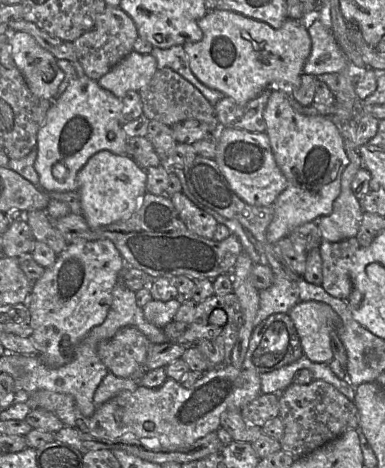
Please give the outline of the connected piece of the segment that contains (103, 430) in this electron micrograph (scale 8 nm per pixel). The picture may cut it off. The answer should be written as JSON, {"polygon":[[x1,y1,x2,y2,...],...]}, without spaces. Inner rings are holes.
{"polygon":[[228,365,224,368,219,369,208,369,205,371,200,379,198,379,194,385,191,387,184,387,180,385,180,383,176,380,167,378,166,381,158,388,147,388,143,386,138,386,134,391,124,391,112,399,108,400,98,408,96,408,95,412,90,417,85,417,79,411,75,400,72,395,64,394,64,393,56,393,47,390,39,390,30,394,28,401,26,402,29,407,34,408,42,408,54,413,65,426,77,429,85,434,94,434,98,438,119,438,119,440,124,441,124,443,130,444,142,444,143,446,149,448,168,448,168,447,187,447,191,445,194,441,199,438,204,437,210,432,216,432,217,429,221,426,220,418,221,415,229,410,241,410,255,398,257,398,261,393,261,380,260,375,254,371,243,369,236,369,233,365]]}

